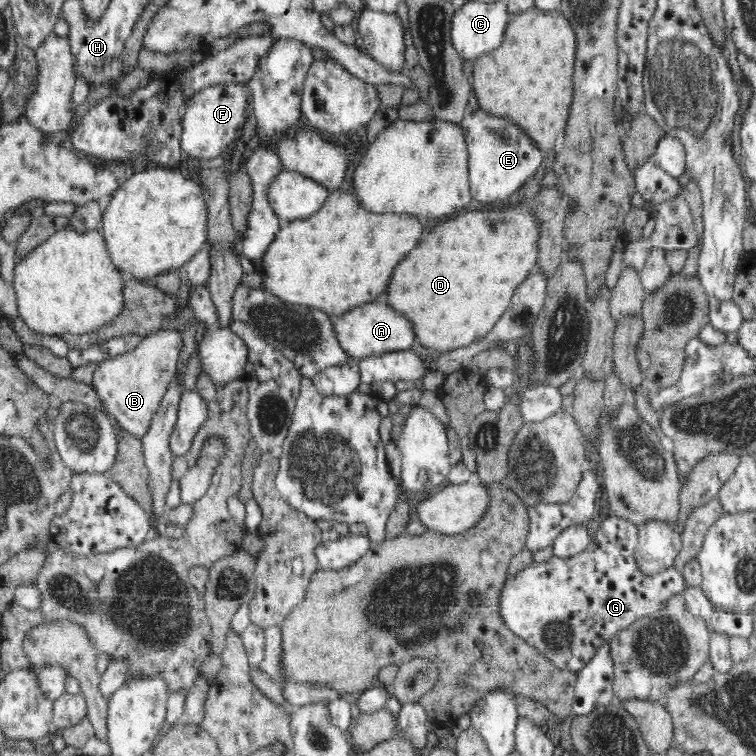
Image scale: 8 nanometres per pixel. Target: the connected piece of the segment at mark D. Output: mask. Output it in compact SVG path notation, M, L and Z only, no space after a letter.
M512 204L512 206L506 206L504 210L482 210L482 212L466 212L457 215L455 218L435 226L431 231L424 231L418 246L407 254L408 258L404 258L404 262L400 262L400 266L396 266L396 278L390 280L392 288L388 288L383 296L394 309L399 310L413 324L416 340L436 354L471 345L473 342L484 338L493 329L496 322L500 321L504 315L504 310L508 308L512 296L515 294L516 288L526 280L528 274L531 274L532 268L538 264L539 241L538 219L534 217L528 204Z

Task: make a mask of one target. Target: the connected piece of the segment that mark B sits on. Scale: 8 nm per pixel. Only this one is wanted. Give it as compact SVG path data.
M166 329L145 336L134 350L97 363L91 383L93 389L117 424L133 438L140 440L149 431L150 421L176 373L180 350L181 333Z

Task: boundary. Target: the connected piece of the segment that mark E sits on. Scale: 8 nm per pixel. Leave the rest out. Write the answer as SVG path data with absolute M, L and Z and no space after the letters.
M479 110L464 116L460 125L468 142L468 167L471 198L482 204L502 202L520 189L536 174L542 164L541 151L515 122Z

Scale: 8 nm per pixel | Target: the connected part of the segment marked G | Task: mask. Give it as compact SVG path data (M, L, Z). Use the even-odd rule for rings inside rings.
M607 517L592 535L591 544L584 553L568 559L551 557L548 562L530 564L516 576L507 576L499 603L504 625L530 643L539 652L544 652L558 669L569 673L583 670L596 650L610 642L620 630L628 628L641 617L660 609L672 596L688 590L682 571L675 566L656 575L644 575L635 558L639 534L638 526L631 521Z

